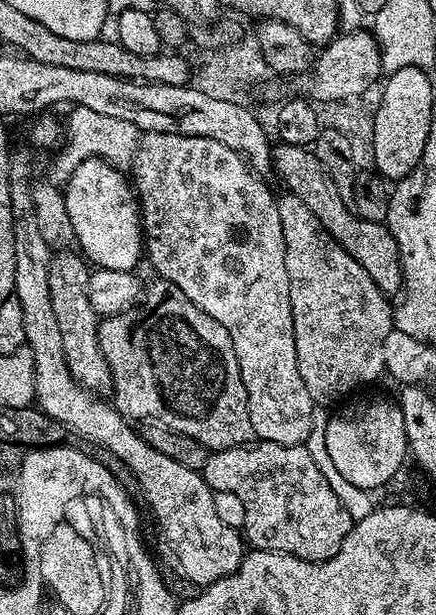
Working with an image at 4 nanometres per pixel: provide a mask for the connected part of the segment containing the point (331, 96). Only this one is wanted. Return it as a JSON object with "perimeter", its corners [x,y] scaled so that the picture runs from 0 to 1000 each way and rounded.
{"perimeter":[[[807,46],[796,52],[773,54],[743,81],[722,89],[706,135],[697,146],[718,167],[800,163],[826,156],[849,137],[874,132],[881,106],[872,89],[872,72],[851,47]]]}

